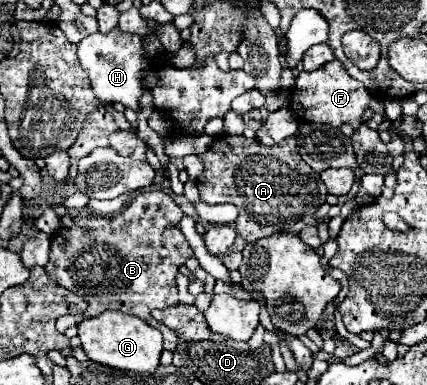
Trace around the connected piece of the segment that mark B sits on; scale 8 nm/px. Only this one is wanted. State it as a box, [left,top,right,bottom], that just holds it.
[45,190,193,350]

